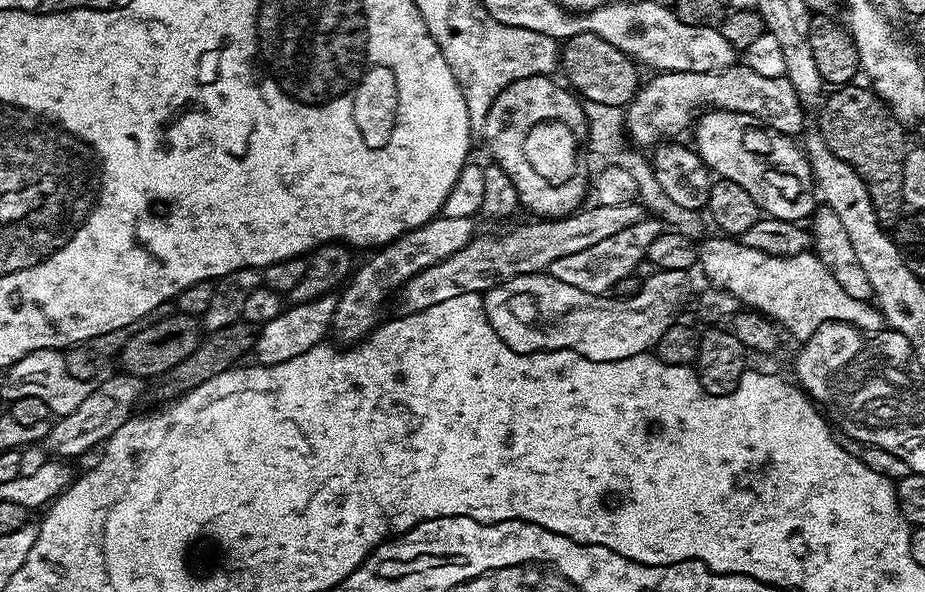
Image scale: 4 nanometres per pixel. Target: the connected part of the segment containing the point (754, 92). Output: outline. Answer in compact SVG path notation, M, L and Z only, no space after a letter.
M737 62L721 72L661 72L653 77L653 80L645 79L641 83L635 98L626 106L626 136L631 143L633 140L640 147L637 149L648 150L661 143L662 138L679 137L676 135L686 131L687 128L689 131L694 117L705 110L750 114L758 118L761 125L773 128L774 131L784 136L795 137L796 132L805 131L804 108L800 105L803 104L802 98L796 93L794 86L785 75L778 78L766 78L762 74L754 74L754 70L750 70L747 64Z

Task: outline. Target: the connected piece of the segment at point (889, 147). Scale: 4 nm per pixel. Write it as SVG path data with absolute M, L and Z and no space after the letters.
M853 82L840 86L824 104L820 112L820 137L830 150L842 158L862 178L870 194L870 202L878 214L880 223L895 225L905 211L902 198L902 170L904 169L905 125L893 116L888 105L872 91L871 87L859 88Z

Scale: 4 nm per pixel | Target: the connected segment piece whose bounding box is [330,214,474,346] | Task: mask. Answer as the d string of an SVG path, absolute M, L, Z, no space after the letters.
M441 214L430 222L404 233L397 240L377 247L369 255L373 256L361 268L359 265L353 271L348 283L343 285L336 301L330 329L331 335L333 337L336 335L341 340L339 343L344 346L359 344L376 327L378 323L376 311L391 296L393 299L394 294L399 293L401 286L410 278L414 278L414 274L426 270L426 266L434 266L439 260L450 258L450 254L462 250L464 246L469 244L474 238L472 226L474 226L472 220L446 218Z

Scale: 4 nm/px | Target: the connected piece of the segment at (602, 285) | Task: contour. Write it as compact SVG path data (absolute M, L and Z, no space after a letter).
M645 218L634 222L634 226L626 226L626 230L619 231L614 234L614 238L605 238L603 242L596 243L595 246L589 246L586 250L578 250L578 254L566 254L566 258L557 258L555 262L550 262L547 273L554 278L558 278L567 285L574 286L575 289L584 290L589 294L598 295L600 293L611 293L612 287L616 282L626 278L628 275L637 271L639 264L645 263L648 251L650 250L650 242L654 242L654 238L658 238L662 231L662 225L656 220Z

